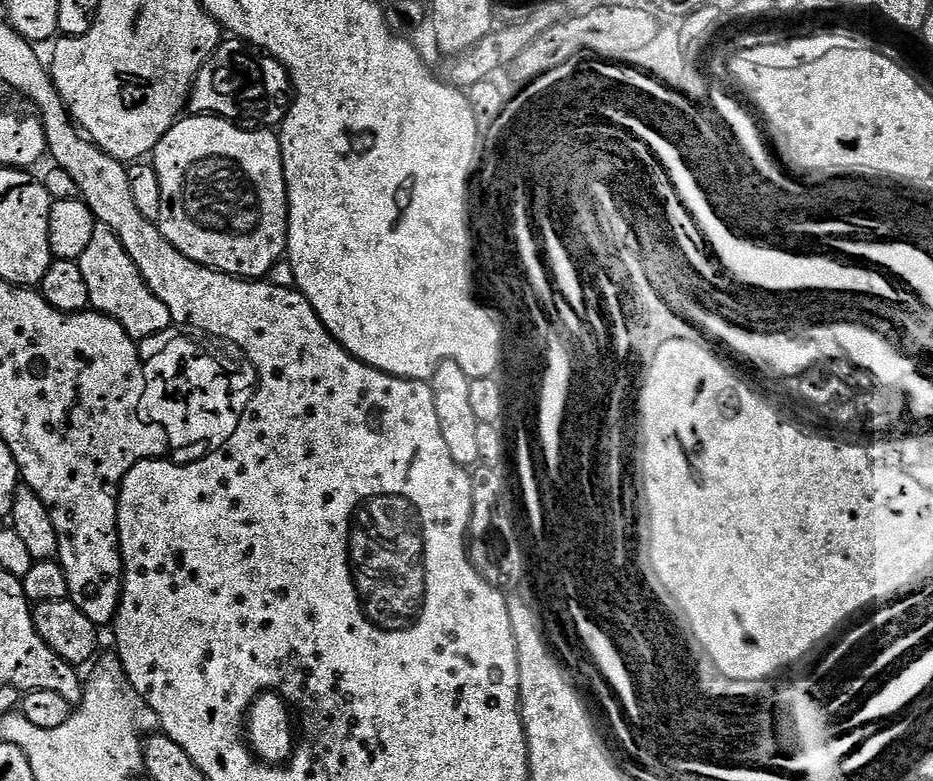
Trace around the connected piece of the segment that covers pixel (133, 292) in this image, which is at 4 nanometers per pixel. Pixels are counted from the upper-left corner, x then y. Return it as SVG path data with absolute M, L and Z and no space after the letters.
M97 223L90 246L86 246L86 254L80 256L78 263L90 289L91 307L117 320L133 340L139 342L173 327L170 310L166 310L165 304L152 293L150 286L146 286L138 266L134 266L130 254L126 254L126 246L122 246L118 234L114 234L110 226Z

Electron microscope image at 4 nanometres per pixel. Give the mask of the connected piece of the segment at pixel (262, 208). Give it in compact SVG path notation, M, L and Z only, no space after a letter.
M185 115L176 121L175 126L158 142L154 153L154 167L158 174L158 186L162 186L162 210L160 211L160 233L186 258L198 262L207 268L224 272L228 276L238 276L242 280L258 280L267 277L268 271L279 260L285 259L288 250L288 191L286 190L286 174L282 166L282 150L280 138L272 130L253 130L241 126L231 120L221 120L219 116Z

